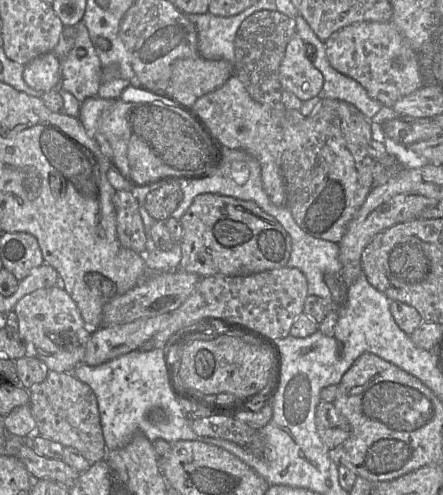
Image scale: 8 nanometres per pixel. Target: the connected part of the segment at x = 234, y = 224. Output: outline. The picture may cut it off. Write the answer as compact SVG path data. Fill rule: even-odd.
M210 193L196 196L179 220L183 228L179 242L182 258L178 269L199 275L201 278L213 275L246 276L268 270L287 267L292 240L283 226L272 216L264 212L252 201Z

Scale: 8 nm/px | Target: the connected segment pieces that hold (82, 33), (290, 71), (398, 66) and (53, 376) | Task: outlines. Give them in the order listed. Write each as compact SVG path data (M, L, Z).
M81 21L76 26L77 36L74 46L61 66L60 90L72 94L80 103L97 97L101 86L102 65L91 42L89 32Z
M296 33L287 44L279 67L283 91L293 93L302 102L318 97L324 83L322 73L307 58L305 44Z
M392 21L360 22L333 33L325 42L330 65L357 81L372 98L392 108L396 101L424 87L420 56L409 46Z
M49 372L47 378L29 389L30 409L36 431L42 437L58 442L63 447L77 449L91 464L106 459L105 445L97 398L93 390L71 373Z

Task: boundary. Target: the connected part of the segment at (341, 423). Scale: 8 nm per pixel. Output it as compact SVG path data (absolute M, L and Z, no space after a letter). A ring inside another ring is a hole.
M320 402L316 409L315 423L318 435L330 451L346 441L351 433L350 424L333 403Z

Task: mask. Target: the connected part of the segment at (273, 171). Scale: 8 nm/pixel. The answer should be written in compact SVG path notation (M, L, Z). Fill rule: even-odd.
M236 74L219 89L200 97L189 107L209 132L229 149L243 150L261 166L263 188L276 206L286 205L286 188L280 168L281 129L265 107L254 101Z

